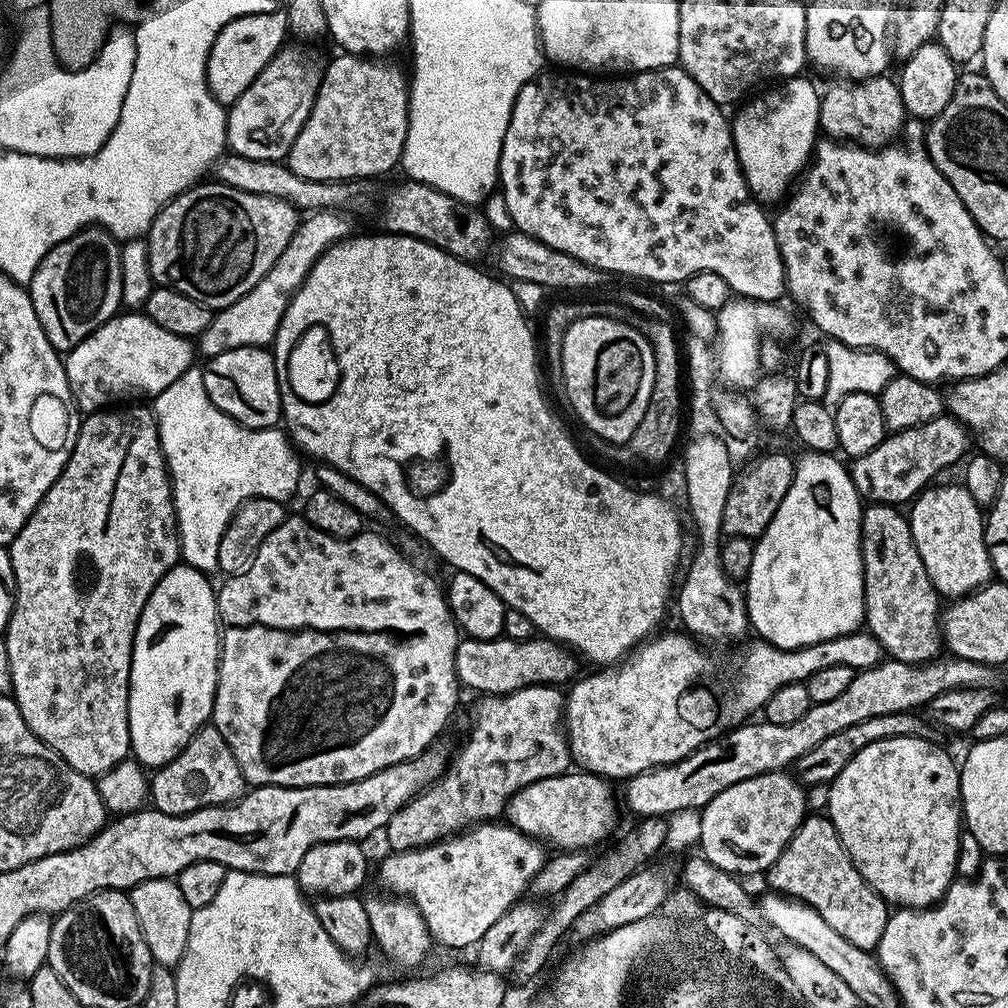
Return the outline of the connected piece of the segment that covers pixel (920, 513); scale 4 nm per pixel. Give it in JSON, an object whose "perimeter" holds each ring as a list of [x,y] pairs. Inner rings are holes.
{"perimeter":[[[963,483],[939,484],[929,487],[916,497],[914,507],[917,512],[911,513],[910,523],[916,533],[916,545],[924,564],[956,564],[944,572],[948,581],[943,591],[953,592],[953,597],[963,598],[990,580],[989,569],[985,567],[989,563],[988,547],[984,541],[986,516],[974,498],[965,492]],[[964,564],[972,565],[967,568]],[[980,564],[984,564],[985,569]]]}

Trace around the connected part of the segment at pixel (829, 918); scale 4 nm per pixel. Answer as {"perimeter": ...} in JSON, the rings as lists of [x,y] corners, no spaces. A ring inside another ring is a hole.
{"perimeter":[[[827,815],[805,816],[800,829],[792,835],[780,857],[768,869],[766,877],[775,891],[818,910],[829,926],[834,926],[834,930],[838,930],[842,938],[854,942],[854,946],[869,950],[875,950],[878,946],[882,930],[886,930],[889,905],[852,865],[848,851],[842,846]]]}

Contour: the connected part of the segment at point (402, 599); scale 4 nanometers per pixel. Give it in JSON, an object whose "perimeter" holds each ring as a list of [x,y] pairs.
{"perimeter":[[[289,515],[278,526],[278,530],[274,530],[270,534],[266,534],[266,538],[262,542],[262,546],[258,546],[256,557],[252,560],[252,564],[245,572],[239,572],[237,576],[228,576],[225,584],[219,585],[216,592],[216,615],[220,625],[220,669],[218,670],[218,682],[216,683],[216,701],[212,707],[211,723],[218,730],[218,734],[222,734],[222,738],[226,738],[226,746],[230,746],[230,750],[234,754],[234,758],[238,762],[238,766],[242,770],[245,781],[252,786],[282,786],[283,788],[313,788],[319,784],[345,784],[346,782],[354,782],[366,778],[370,774],[374,774],[378,770],[386,770],[390,766],[394,766],[403,760],[412,760],[418,754],[422,754],[428,748],[433,747],[436,735],[443,730],[448,724],[448,719],[452,716],[452,711],[456,708],[456,695],[462,692],[462,685],[456,679],[456,671],[454,670],[454,654],[456,653],[456,645],[458,643],[458,625],[452,617],[452,611],[448,608],[448,597],[445,589],[436,585],[436,580],[432,576],[427,576],[420,568],[415,568],[390,541],[384,536],[379,536],[376,532],[368,532],[362,530],[356,536],[351,536],[345,540],[334,538],[330,534],[326,534],[322,530],[318,530],[309,521],[305,520],[303,515]]]}

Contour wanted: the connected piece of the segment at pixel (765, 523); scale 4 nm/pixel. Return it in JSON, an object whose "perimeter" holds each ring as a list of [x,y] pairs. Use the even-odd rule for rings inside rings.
{"perimeter":[[[768,452],[765,456],[758,457],[741,476],[739,473],[735,477],[732,491],[726,498],[723,535],[758,538],[764,533],[770,526],[778,506],[782,506],[782,498],[786,498],[790,482],[794,482],[795,469],[793,457],[788,457],[784,452]]]}

